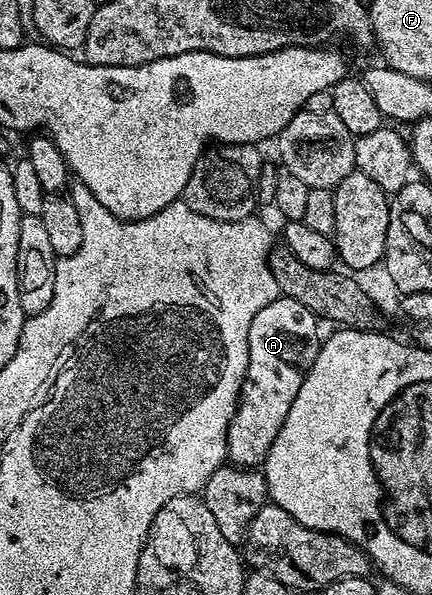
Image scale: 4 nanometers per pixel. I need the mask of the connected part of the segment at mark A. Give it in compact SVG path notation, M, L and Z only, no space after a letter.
M283 295L257 310L257 318L249 326L249 366L227 431L227 460L234 467L258 469L266 460L273 438L281 434L293 398L319 353L319 325L309 307Z

